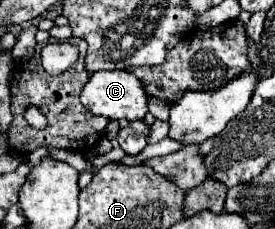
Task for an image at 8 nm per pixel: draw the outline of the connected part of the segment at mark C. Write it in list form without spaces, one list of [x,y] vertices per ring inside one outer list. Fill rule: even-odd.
[[[124,69],[92,73],[90,81],[82,89],[80,101],[88,111],[102,115],[102,117],[108,117],[108,119],[134,121],[134,119],[142,119],[148,113],[148,93],[146,93],[142,81]]]

